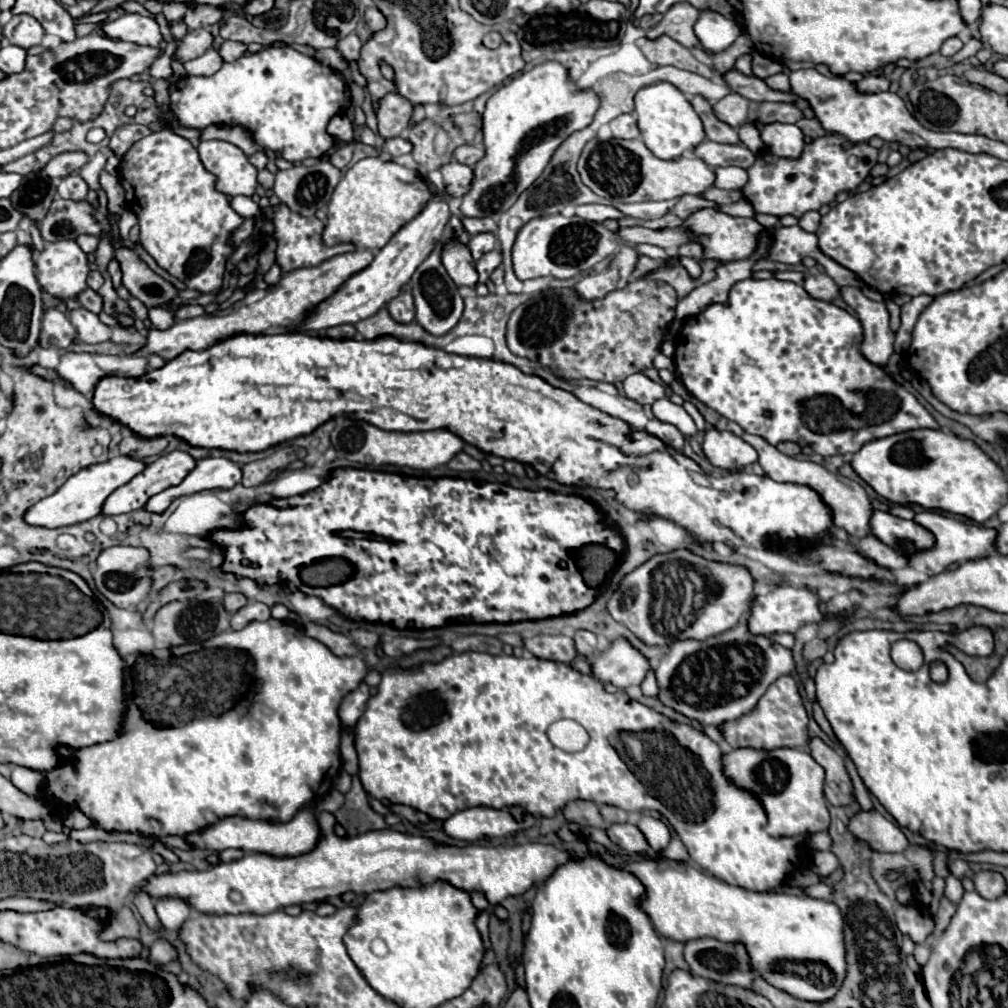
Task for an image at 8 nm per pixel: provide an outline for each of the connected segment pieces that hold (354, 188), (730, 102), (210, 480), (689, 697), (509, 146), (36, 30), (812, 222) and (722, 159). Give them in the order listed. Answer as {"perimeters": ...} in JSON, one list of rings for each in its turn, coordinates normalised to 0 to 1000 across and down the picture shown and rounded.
{"perimeters":[[[[383,156],[357,158],[345,168],[345,172],[337,178],[335,186],[331,188],[331,193],[325,201],[325,219],[319,239],[323,243],[351,241],[355,247],[379,247],[389,237],[389,233],[393,233],[407,217],[411,217],[411,213],[415,213],[415,209],[419,209],[427,195],[429,195],[427,184],[417,176],[415,168],[395,164],[391,158]]],[[[724,92],[718,98],[710,100],[706,108],[714,120],[722,122],[724,126],[734,126],[742,118],[742,104],[744,104],[742,98],[738,98],[732,92]]],[[[224,453],[198,455],[196,463],[188,467],[188,471],[177,483],[169,483],[169,487],[161,487],[161,491],[153,491],[153,495],[145,499],[145,505],[153,509],[161,509],[179,491],[190,491],[214,483],[228,485],[238,477],[240,477],[240,461]]],[[[740,610],[732,622],[702,636],[673,636],[665,640],[663,650],[651,662],[653,695],[669,705],[675,705],[694,719],[716,719],[746,707],[754,691],[772,672],[788,664],[786,646],[766,638],[762,632],[744,630],[740,626]]],[[[544,61],[532,64],[526,70],[516,72],[504,84],[494,88],[482,102],[482,110],[478,116],[478,130],[480,130],[480,144],[482,154],[470,166],[470,182],[466,191],[458,195],[456,209],[460,215],[486,215],[498,203],[508,205],[518,189],[522,189],[540,170],[542,162],[546,160],[552,146],[569,130],[585,124],[589,110],[593,108],[593,96],[587,90],[569,90],[567,80],[562,78],[562,68],[552,63]]],[[[12,15],[12,19],[4,25],[4,37],[10,45],[30,49],[30,47],[42,43],[44,29],[30,15]]],[[[802,209],[796,217],[794,217],[794,225],[798,229],[804,229],[808,231],[812,227],[812,221],[813,221],[813,211],[812,209]]],[[[696,140],[688,148],[690,156],[694,156],[698,162],[704,166],[736,166],[742,168],[750,154],[740,146],[740,144],[718,144],[718,142],[708,142],[708,140]]]]}

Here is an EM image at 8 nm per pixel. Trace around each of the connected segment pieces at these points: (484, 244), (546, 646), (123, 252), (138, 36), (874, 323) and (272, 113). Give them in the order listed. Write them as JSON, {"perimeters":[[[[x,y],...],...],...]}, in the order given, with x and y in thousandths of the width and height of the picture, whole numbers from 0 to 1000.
{"perimeters":[[[[474,231],[474,233],[470,233],[468,237],[466,237],[466,241],[464,241],[464,247],[466,247],[466,251],[468,251],[468,255],[474,259],[480,251],[484,251],[484,249],[488,249],[492,245],[492,235],[488,233],[488,231]]],[[[532,630],[520,634],[520,642],[536,654],[548,654],[558,658],[567,658],[573,650],[569,642],[569,634],[560,630]]],[[[125,245],[115,247],[113,255],[119,259],[119,265],[123,271],[121,275],[123,285],[141,301],[145,301],[147,307],[165,303],[169,301],[169,297],[175,295],[177,287],[165,277],[161,277],[159,273],[155,273],[143,259],[137,257],[137,253],[131,247],[125,247]]],[[[123,13],[115,21],[105,23],[101,29],[111,39],[121,39],[137,45],[159,45],[161,41],[159,25],[155,23],[155,19],[135,13]]],[[[833,285],[833,295],[849,309],[855,324],[857,324],[857,336],[855,336],[855,352],[867,360],[877,364],[881,354],[887,350],[887,330],[881,324],[881,309],[877,301],[863,299],[851,285]]],[[[264,47],[256,53],[244,53],[208,76],[181,76],[169,86],[169,108],[179,126],[204,128],[206,124],[230,124],[248,132],[254,144],[278,152],[284,160],[300,160],[304,156],[319,156],[333,146],[333,136],[325,132],[325,122],[331,114],[347,106],[345,84],[337,70],[315,63],[312,57],[300,55],[290,47]]]]}

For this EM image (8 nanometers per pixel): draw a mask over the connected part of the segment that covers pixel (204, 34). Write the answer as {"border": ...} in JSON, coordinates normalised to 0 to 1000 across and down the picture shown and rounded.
{"border":[[[206,29],[187,31],[183,41],[175,47],[173,55],[183,63],[183,61],[188,61],[188,59],[202,55],[202,51],[210,47],[210,43],[212,43],[212,35]]]}

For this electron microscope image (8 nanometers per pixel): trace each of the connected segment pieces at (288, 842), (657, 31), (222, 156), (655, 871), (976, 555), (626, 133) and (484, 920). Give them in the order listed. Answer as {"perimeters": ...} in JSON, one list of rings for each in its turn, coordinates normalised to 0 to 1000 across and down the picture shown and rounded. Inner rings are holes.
{"perimeters":[[[[302,801],[296,809],[286,816],[264,816],[264,814],[250,814],[240,811],[228,811],[204,820],[204,824],[192,826],[185,830],[196,842],[212,842],[222,844],[226,840],[242,842],[242,844],[260,844],[266,848],[300,848],[300,844],[308,844],[315,834],[315,818],[313,818],[313,803]]],[[[683,1],[671,3],[669,7],[665,7],[665,11],[651,27],[641,31],[641,37],[649,39],[659,33],[659,35],[665,35],[669,41],[673,41],[677,47],[688,49],[690,45],[694,45],[688,33],[688,23],[692,21],[692,17],[694,17],[694,11],[687,7]]],[[[200,140],[196,154],[202,168],[214,176],[214,189],[226,195],[250,195],[254,191],[256,170],[234,144],[224,140]]],[[[597,848],[601,856],[621,862],[633,872],[637,872],[641,880],[641,892],[637,892],[637,902],[645,908],[651,924],[659,930],[671,934],[685,934],[694,930],[708,930],[716,934],[736,934],[744,943],[744,951],[748,951],[748,963],[762,971],[768,979],[800,993],[819,993],[827,989],[835,971],[839,969],[839,955],[835,951],[835,906],[827,896],[804,890],[790,888],[770,888],[770,886],[750,886],[736,880],[722,878],[706,868],[692,864],[688,856],[673,856],[665,852],[655,854],[627,854],[623,850],[607,850]]],[[[913,507],[907,513],[907,517],[913,519],[915,523],[919,523],[921,527],[925,527],[929,531],[929,535],[931,535],[931,539],[923,547],[915,547],[911,551],[901,551],[903,563],[907,563],[909,566],[913,566],[913,568],[917,568],[921,572],[935,568],[944,559],[956,559],[956,557],[962,557],[962,555],[972,555],[972,553],[978,553],[978,551],[988,547],[990,527],[984,525],[984,523],[952,517],[952,515],[946,515],[946,513],[929,509],[929,507]]],[[[621,112],[621,114],[615,114],[613,118],[607,118],[605,128],[611,138],[633,138],[635,136],[629,112]]],[[[477,903],[476,908],[474,908],[474,910],[472,911],[472,919],[476,924],[481,941],[487,939],[484,923],[485,911],[486,909],[484,903]]]]}

